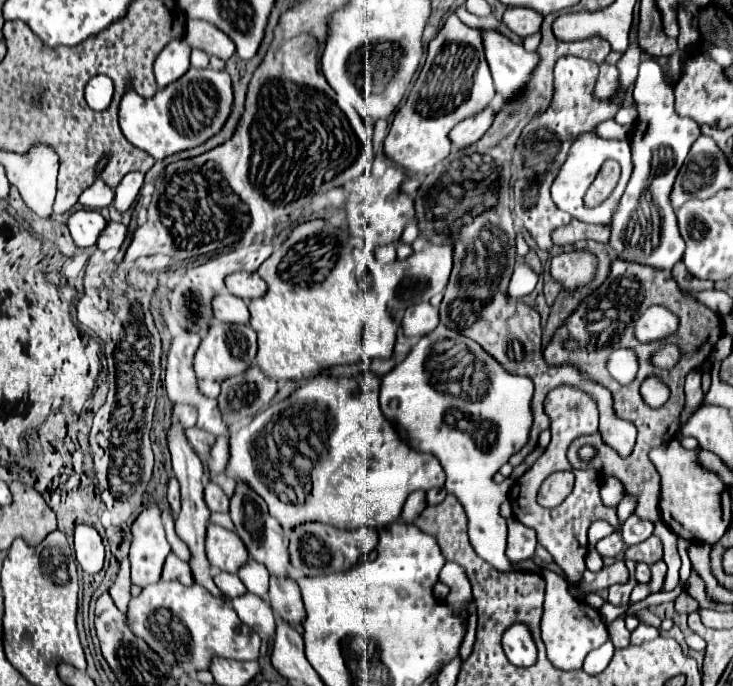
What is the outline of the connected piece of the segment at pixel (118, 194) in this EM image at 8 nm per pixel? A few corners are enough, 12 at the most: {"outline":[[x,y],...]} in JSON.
{"outline":[[128,173],[114,191],[120,213],[132,207],[144,175]]}

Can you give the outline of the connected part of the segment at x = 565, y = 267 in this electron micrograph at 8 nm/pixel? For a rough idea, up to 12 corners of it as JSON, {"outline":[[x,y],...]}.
{"outline":[[584,251],[552,259],[550,273],[574,291],[592,279],[596,257]]}

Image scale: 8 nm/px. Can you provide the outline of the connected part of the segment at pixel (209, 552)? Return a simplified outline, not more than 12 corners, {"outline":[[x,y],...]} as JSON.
{"outline":[[212,523],[206,557],[216,571],[248,563],[242,539]]}

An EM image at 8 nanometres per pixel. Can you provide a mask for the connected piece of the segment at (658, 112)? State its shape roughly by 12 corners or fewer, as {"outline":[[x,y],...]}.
{"outline":[[640,63],[634,173],[610,223],[610,255],[672,269],[686,245],[670,191],[694,119]]}

